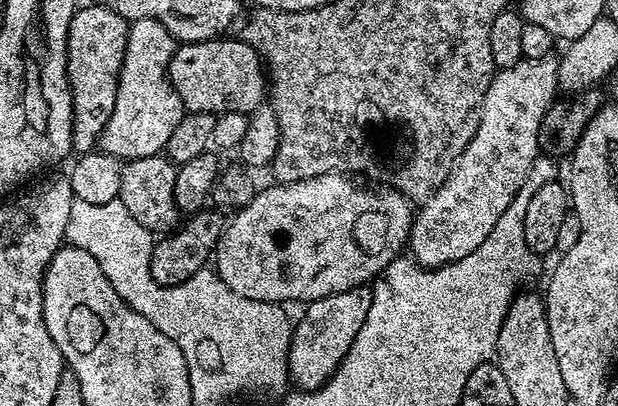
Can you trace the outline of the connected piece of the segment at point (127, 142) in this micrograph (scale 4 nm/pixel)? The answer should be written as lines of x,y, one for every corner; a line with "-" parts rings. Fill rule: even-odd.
138,19
128,26
128,38
126,39
126,51
122,59
122,67
118,75
118,91
114,99
114,109
110,119
104,124
104,130
100,133
99,148
112,157
127,160
137,160
142,156
154,156
163,154
168,148
168,140
174,127
186,116
186,110
182,99
176,94
176,88
168,79
168,61
178,48
175,37
169,35
166,27
154,19
-
136,37
144,45
136,45

